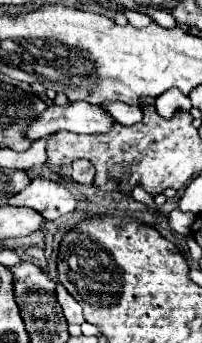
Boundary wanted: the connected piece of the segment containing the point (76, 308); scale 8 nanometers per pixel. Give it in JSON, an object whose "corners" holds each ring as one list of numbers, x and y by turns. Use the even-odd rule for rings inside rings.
{"corners":[[57,284,57,300,59,300,59,304,63,308,63,316,69,324,83,324,85,322,79,302,65,290,63,284]]}

